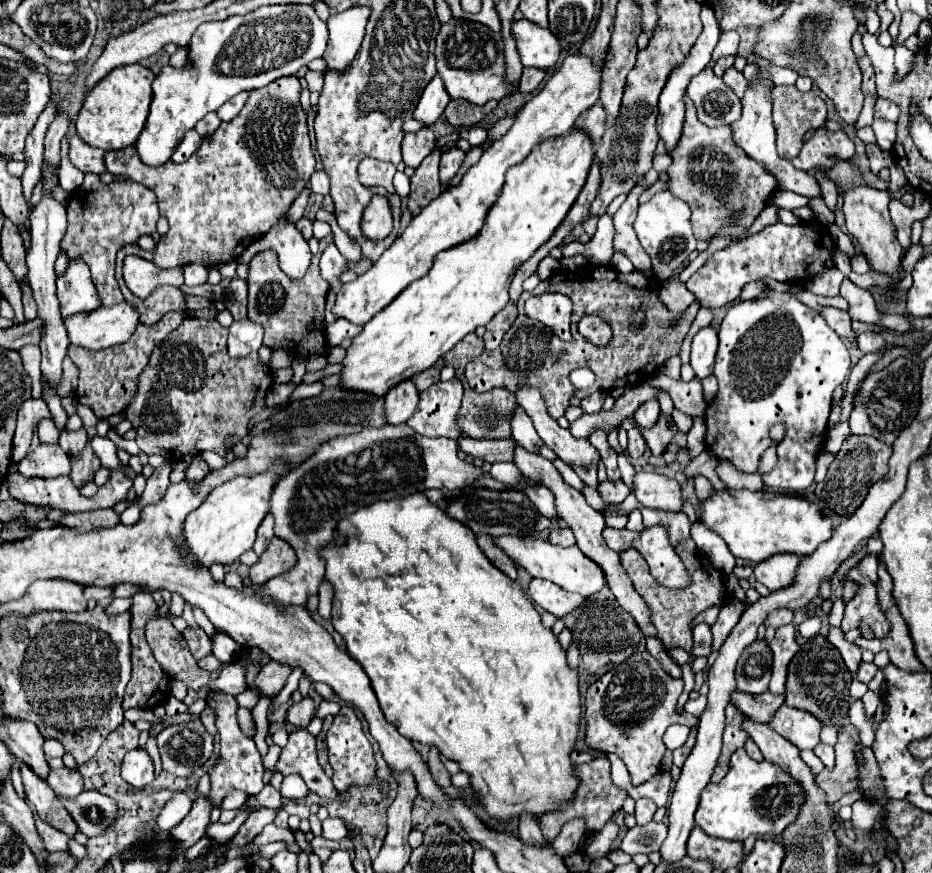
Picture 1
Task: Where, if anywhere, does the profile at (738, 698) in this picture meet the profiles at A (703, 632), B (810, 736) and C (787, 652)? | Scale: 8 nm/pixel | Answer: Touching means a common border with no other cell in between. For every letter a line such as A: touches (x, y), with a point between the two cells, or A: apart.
A: apart
B: touches (776, 712)
C: touches (775, 694)

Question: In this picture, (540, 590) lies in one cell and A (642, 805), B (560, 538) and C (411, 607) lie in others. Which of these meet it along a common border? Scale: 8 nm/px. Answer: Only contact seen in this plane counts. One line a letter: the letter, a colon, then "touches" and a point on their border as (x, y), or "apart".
A: apart
B: apart
C: touches (533, 601)

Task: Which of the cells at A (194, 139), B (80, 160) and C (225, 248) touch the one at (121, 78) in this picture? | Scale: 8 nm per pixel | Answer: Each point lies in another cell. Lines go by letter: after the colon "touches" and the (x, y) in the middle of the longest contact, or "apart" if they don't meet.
A: apart
B: touches (88, 144)
C: touches (119, 149)

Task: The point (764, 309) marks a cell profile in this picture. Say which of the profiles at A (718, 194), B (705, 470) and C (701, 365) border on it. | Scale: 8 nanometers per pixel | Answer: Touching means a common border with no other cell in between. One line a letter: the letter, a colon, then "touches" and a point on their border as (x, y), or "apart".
A: apart
B: touches (712, 454)
C: touches (716, 352)

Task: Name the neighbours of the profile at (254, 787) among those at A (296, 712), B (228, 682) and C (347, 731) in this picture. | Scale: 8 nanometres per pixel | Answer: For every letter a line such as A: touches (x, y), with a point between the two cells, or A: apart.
A: apart
B: touches (228, 693)
C: apart

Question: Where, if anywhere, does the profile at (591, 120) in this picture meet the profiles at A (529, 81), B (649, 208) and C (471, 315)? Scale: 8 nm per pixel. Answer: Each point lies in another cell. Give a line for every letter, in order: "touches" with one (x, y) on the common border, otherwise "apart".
A: apart
B: apart
C: touches (586, 133)

